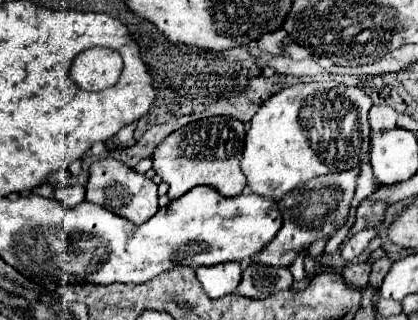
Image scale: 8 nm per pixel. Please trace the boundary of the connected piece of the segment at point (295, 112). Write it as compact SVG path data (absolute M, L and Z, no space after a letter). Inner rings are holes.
M335 82L297 84L281 90L259 106L247 130L241 160L241 170L253 194L281 200L287 192L311 178L355 168L361 154L365 156L369 152L371 130L367 112L373 102L361 88L357 88L357 94L351 90L343 92L341 88L349 86ZM307 116L313 116L313 128L309 128L311 124L301 124L301 118Z

